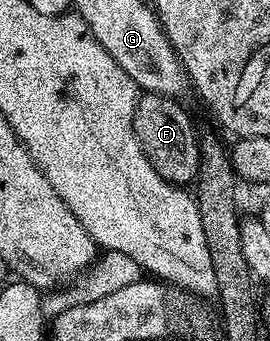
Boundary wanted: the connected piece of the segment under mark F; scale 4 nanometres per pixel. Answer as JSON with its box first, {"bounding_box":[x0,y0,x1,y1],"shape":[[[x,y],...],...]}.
{"bounding_box":[135,92,199,187],"shape":[[[144,92],[135,108],[135,130],[153,167],[171,185],[187,187],[199,176],[199,141],[191,117],[174,97]]]}

